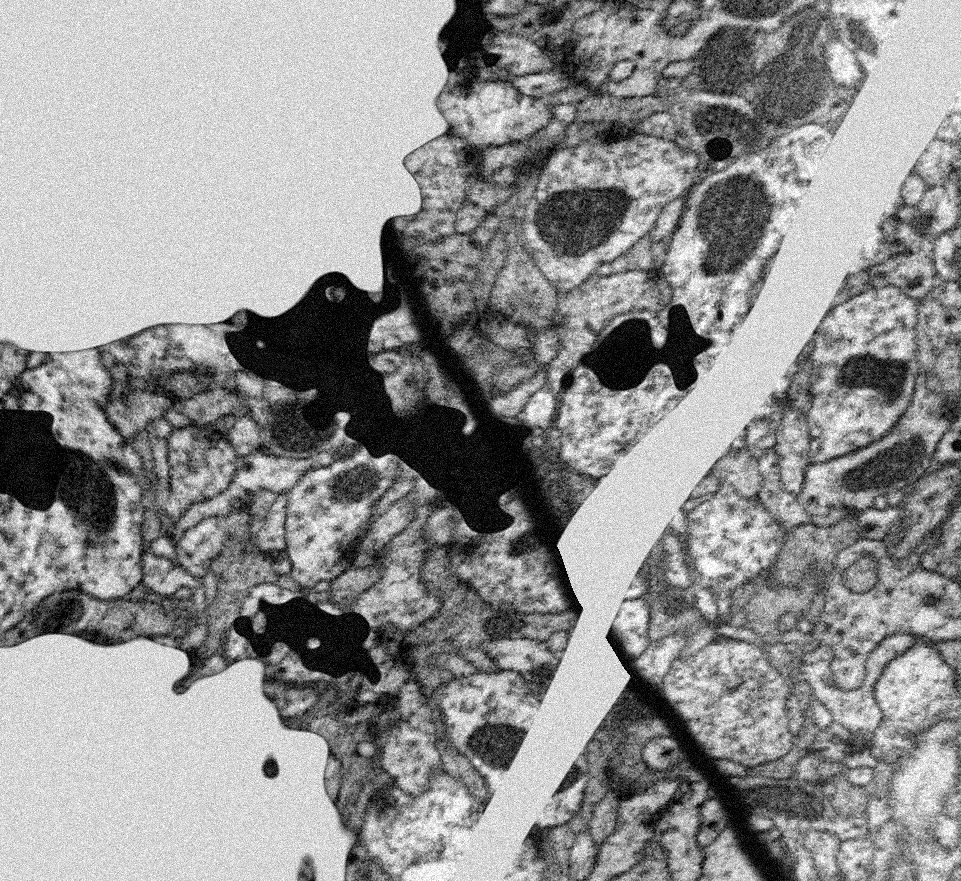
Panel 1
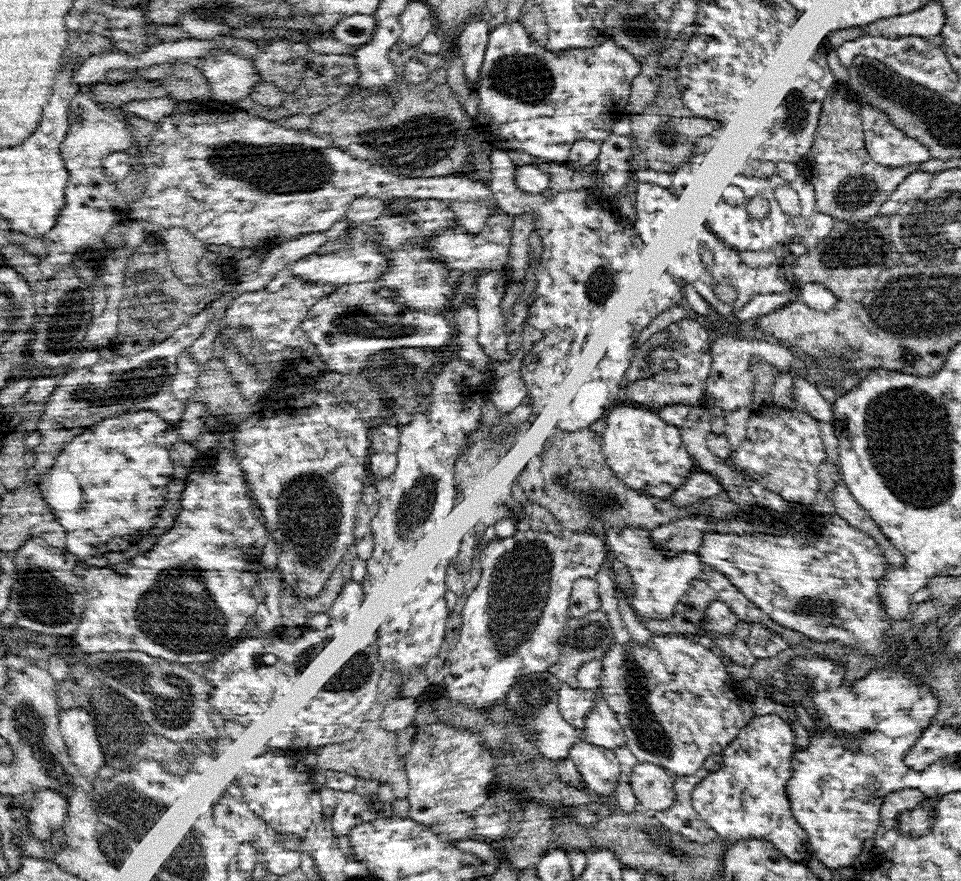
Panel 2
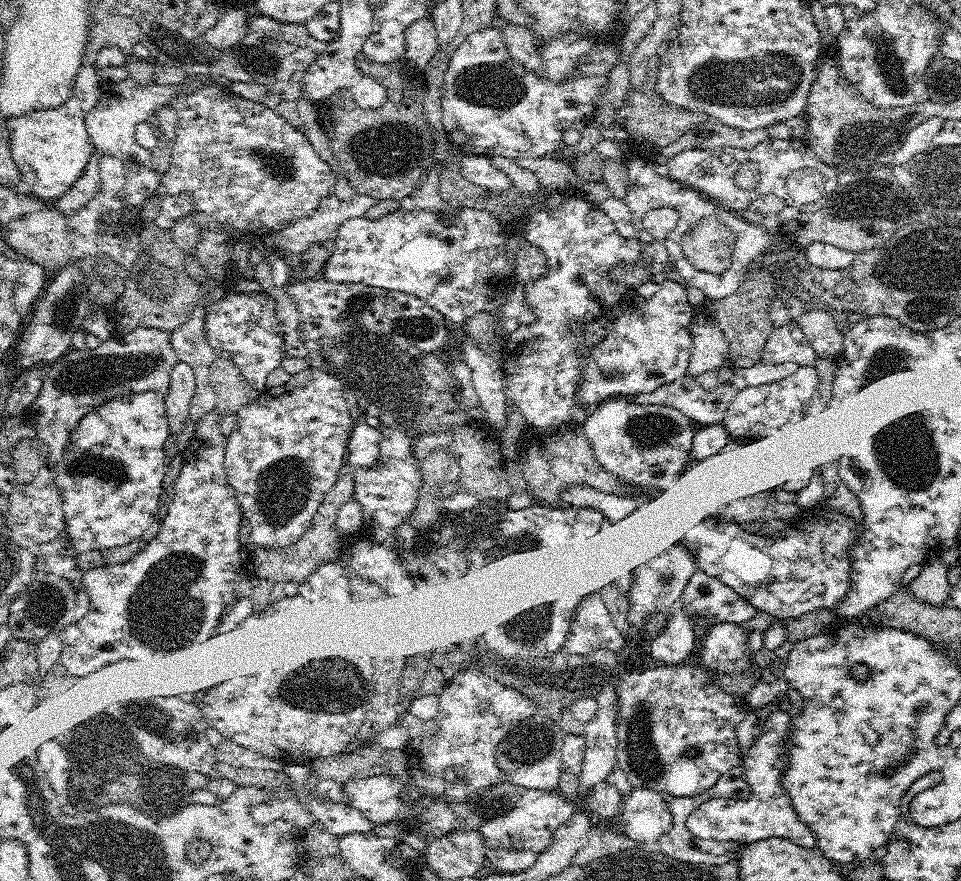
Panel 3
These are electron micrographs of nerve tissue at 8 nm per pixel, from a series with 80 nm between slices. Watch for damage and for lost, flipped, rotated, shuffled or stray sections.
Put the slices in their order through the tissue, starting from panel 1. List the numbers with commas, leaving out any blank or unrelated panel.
1, 3, 2

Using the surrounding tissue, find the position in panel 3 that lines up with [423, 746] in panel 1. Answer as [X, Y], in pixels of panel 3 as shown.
[566, 91]

